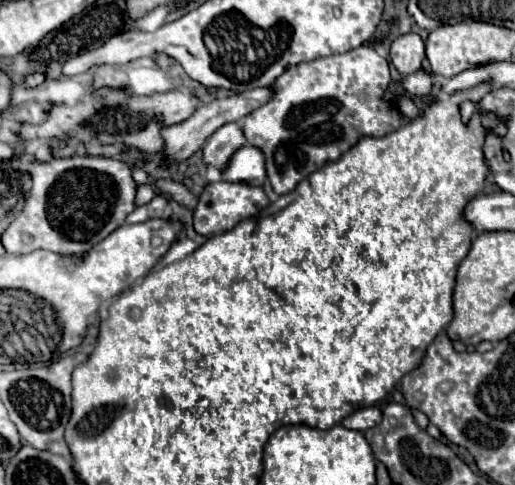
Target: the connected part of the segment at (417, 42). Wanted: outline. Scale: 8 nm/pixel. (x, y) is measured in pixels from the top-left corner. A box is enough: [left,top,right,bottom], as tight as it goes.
[391,32,425,76]

